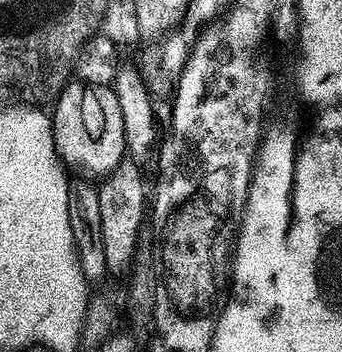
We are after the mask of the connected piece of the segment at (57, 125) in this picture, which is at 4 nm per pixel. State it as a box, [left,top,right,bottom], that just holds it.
[51,80,127,176]

